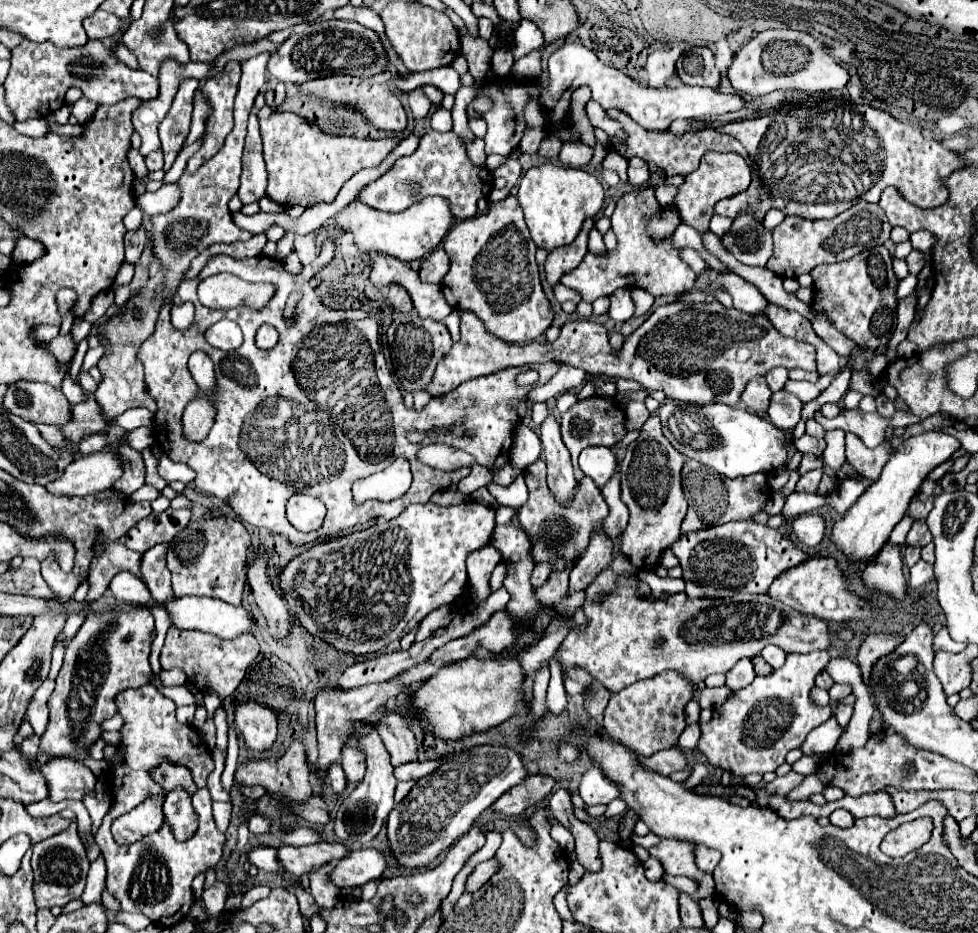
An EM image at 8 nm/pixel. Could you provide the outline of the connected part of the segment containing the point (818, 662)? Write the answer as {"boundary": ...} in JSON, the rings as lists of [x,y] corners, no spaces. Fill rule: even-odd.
{"boundary":[[[787,654],[787,662],[773,670],[769,676],[757,676],[747,688],[735,690],[729,698],[715,708],[709,722],[701,722],[699,752],[719,768],[731,770],[735,776],[741,774],[765,774],[775,772],[785,762],[785,754],[797,748],[805,736],[827,716],[831,710],[817,708],[809,700],[815,676],[825,670],[829,654]]]}

